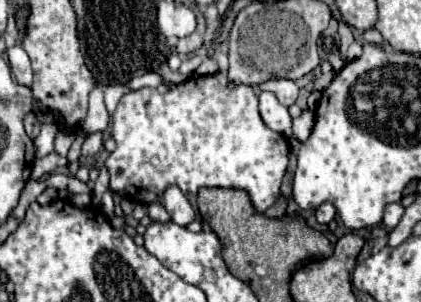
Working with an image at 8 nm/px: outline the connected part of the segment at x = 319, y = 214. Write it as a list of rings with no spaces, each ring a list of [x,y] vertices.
[[[323,202],[323,204],[315,210],[315,218],[317,218],[317,222],[321,222],[321,224],[329,224],[329,222],[335,218],[335,214],[337,214],[337,210],[335,210],[335,206],[333,206],[331,202]]]

